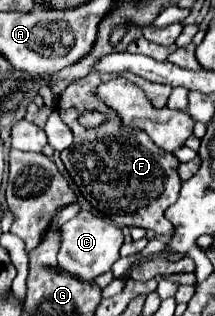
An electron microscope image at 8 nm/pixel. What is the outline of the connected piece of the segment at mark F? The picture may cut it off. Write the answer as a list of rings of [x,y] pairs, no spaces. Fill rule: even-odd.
[[[90,72],[87,76],[71,83],[65,92],[59,96],[59,116],[61,120],[71,128],[75,140],[73,144],[61,152],[61,160],[71,174],[73,182],[79,186],[81,194],[91,202],[91,206],[105,218],[111,218],[119,226],[139,226],[145,230],[153,230],[155,234],[173,234],[173,224],[165,218],[165,210],[179,198],[181,180],[177,174],[179,160],[159,150],[151,138],[139,130],[139,128],[127,128],[121,126],[121,118],[118,118],[113,110],[107,107],[96,95],[96,89],[102,82],[108,82],[118,76],[123,76],[137,84],[147,98],[151,98],[151,104],[155,108],[163,108],[171,86],[153,84],[145,78],[139,78],[131,72],[122,74]],[[83,110],[98,110],[107,116],[105,126],[99,130],[83,130],[75,118]]]

